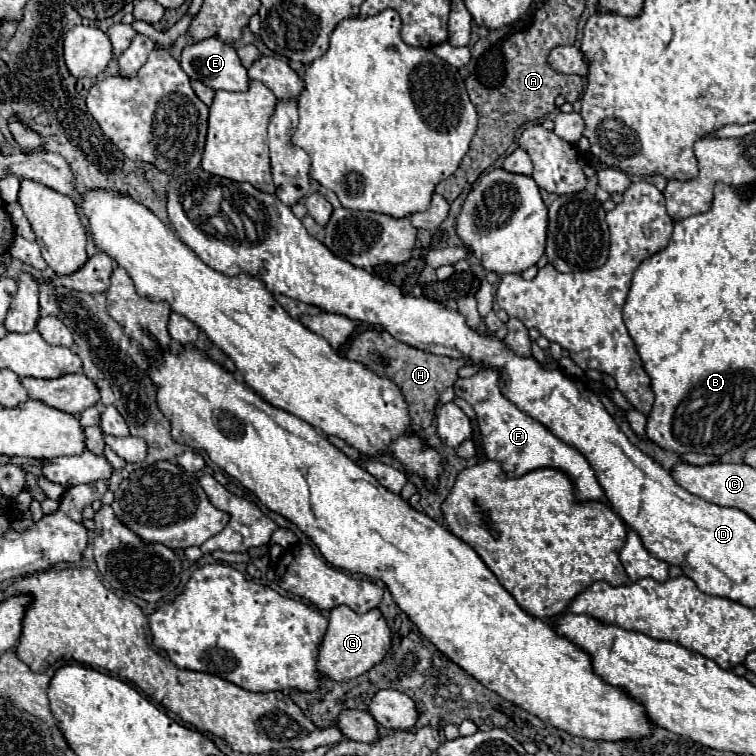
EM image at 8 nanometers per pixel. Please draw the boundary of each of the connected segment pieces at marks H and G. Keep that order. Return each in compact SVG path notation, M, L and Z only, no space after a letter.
M362 330L350 344L346 358L360 362L368 370L374 370L374 374L382 378L390 378L404 394L408 410L410 410L410 432L420 432L430 426L434 420L434 408L440 398L440 394L450 388L458 380L458 370L462 366L470 366L470 358L448 358L448 356L436 356L426 350L418 350L410 344L404 344L396 338L392 338L386 330Z
M336 606L330 612L328 630L322 636L320 646L318 646L316 668L322 676L336 680L336 682L356 678L356 676L364 674L366 670L370 670L374 664L382 662L382 658L386 656L386 652L390 648L390 640L392 640L392 632L378 608L364 612L364 614L356 614L348 606Z

